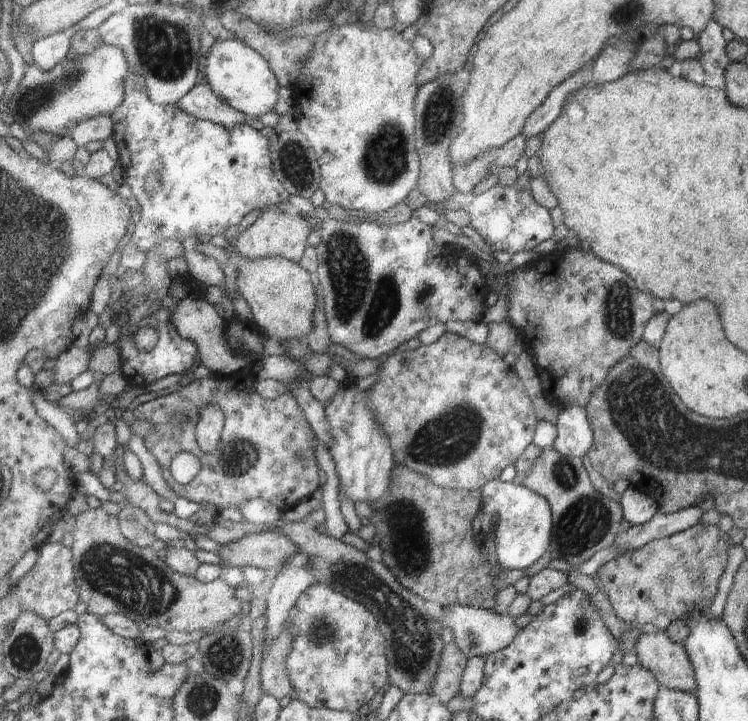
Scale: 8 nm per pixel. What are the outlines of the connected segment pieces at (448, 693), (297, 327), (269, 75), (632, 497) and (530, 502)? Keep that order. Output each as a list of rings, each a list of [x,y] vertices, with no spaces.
[[[455,642],[445,647],[442,664],[438,668],[436,680],[430,686],[430,693],[440,696],[440,702],[449,705],[460,694],[462,676],[465,668],[468,668],[469,658],[466,658],[460,646]]]
[[[240,253],[240,257],[242,260],[238,267],[236,285],[250,304],[254,320],[278,341],[300,338],[304,344],[310,345],[310,332],[316,328],[314,316],[321,296],[317,276],[306,270],[301,263],[280,256],[250,260]]]
[[[238,38],[217,39],[209,50],[206,74],[207,82],[214,87],[216,94],[244,114],[261,119],[274,112],[280,102],[280,81],[270,62]]]
[[[631,484],[622,494],[619,505],[623,510],[624,519],[633,525],[644,524],[658,513],[656,499]]]
[[[496,479],[490,481],[486,488],[486,502],[490,502],[490,506],[486,506],[488,510],[492,510],[495,515],[499,516],[499,525],[497,532],[497,553],[499,562],[506,570],[519,570],[524,572],[542,558],[542,554],[551,548],[550,528],[552,528],[552,513],[550,512],[549,502],[546,502],[542,495],[519,485],[516,480],[504,482],[504,480]]]

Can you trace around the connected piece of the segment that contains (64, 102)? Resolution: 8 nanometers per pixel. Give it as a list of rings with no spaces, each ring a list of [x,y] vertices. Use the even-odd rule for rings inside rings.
[[[108,43],[94,54],[76,60],[66,59],[51,71],[42,70],[36,63],[27,68],[18,90],[7,101],[8,111],[24,128],[30,126],[35,132],[62,137],[72,135],[74,122],[79,124],[100,115],[112,115],[122,108],[128,95],[127,80],[131,71],[126,51]]]

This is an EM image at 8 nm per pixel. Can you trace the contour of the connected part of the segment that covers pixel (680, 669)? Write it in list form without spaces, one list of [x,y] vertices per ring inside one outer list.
[[[646,628],[640,634],[633,652],[659,686],[695,695],[696,680],[683,645],[671,641],[666,631]]]

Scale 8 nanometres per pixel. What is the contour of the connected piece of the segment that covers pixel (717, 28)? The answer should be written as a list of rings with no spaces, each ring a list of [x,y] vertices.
[[[714,20],[706,24],[706,28],[696,36],[702,52],[702,66],[711,84],[718,88],[725,86],[724,72],[731,60],[726,54],[726,40],[722,36],[723,28]]]

